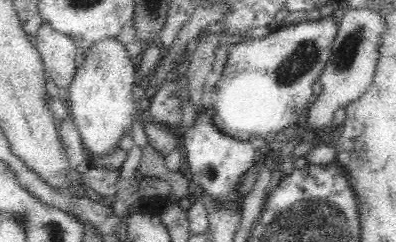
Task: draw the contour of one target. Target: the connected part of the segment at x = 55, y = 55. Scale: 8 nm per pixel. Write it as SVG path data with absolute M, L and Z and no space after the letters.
M43 21L35 35L34 43L44 60L48 80L53 81L62 92L66 92L77 72L75 61L77 50L74 41L56 32L46 21Z

